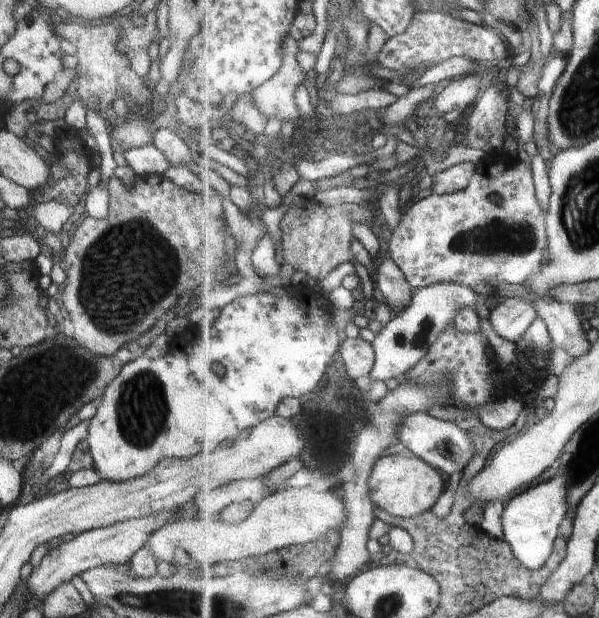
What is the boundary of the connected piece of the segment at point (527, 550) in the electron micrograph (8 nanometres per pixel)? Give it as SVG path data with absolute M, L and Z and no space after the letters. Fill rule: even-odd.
M558 471L549 480L515 496L506 504L505 513L503 513L504 539L511 543L515 555L527 569L541 569L551 557L559 537L559 527L563 525L569 509L567 491L569 491L567 481L563 481Z

